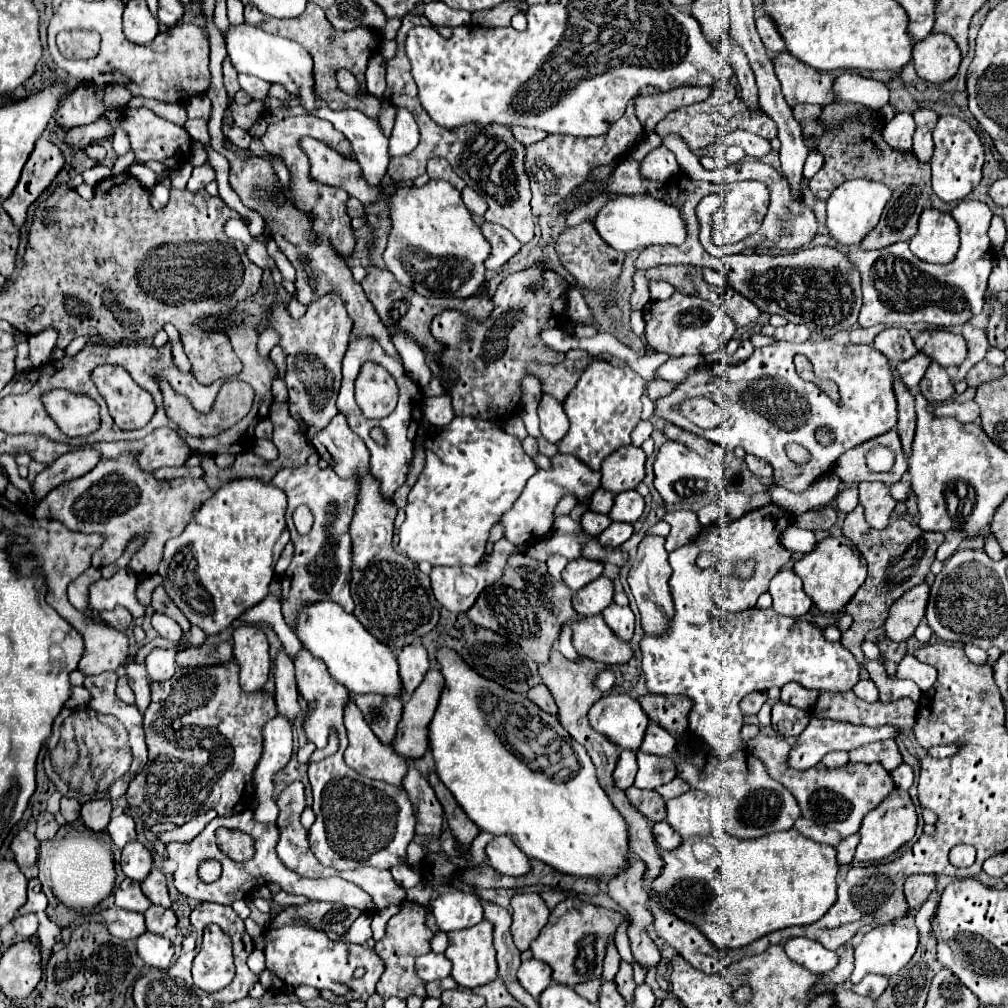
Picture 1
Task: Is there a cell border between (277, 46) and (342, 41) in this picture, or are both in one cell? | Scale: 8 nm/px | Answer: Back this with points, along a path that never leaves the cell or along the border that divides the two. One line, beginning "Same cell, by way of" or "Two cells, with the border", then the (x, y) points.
Two cells, with the border (259, 27), (270, 34), (283, 36), (288, 38), (288, 40), (297, 42), (312, 56), (314, 61), (315, 89), (322, 102)

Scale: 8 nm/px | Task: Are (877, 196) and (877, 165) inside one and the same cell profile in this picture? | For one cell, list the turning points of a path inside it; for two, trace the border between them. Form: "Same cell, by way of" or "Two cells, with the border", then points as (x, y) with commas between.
Two cells, with the border (838, 188), (847, 179), (868, 179), (889, 186), (891, 198), (884, 208), (878, 225), (867, 235)

